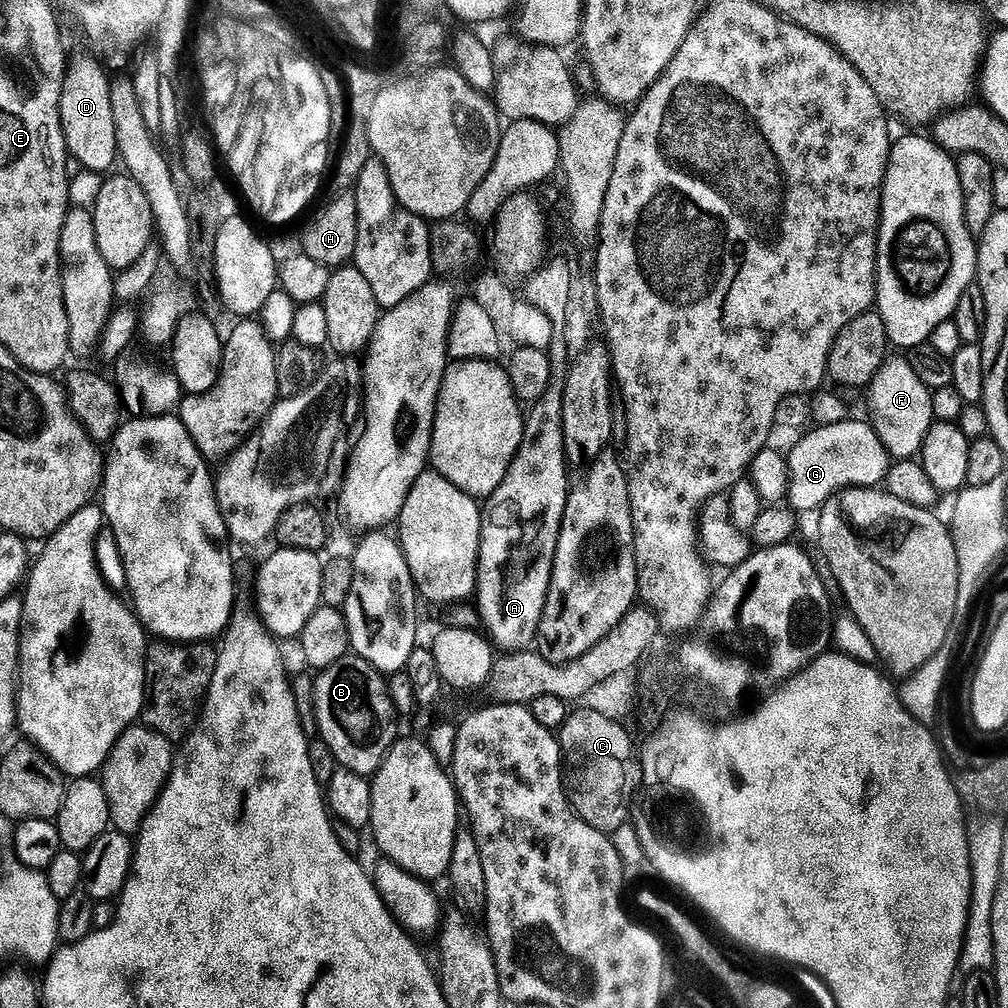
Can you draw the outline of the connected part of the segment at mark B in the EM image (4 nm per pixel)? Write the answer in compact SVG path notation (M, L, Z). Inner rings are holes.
M349 654L334 662L334 666L323 669L315 682L319 739L334 750L334 758L341 769L359 776L375 776L398 739L398 713L388 692L385 673L361 656Z

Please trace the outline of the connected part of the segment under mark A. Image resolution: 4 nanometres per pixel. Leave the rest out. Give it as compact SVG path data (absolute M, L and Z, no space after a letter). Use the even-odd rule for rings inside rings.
M549 390L531 409L532 420L530 416L524 429L524 443L520 446L520 453L516 455L502 486L498 486L494 495L487 497L482 508L484 522L480 535L480 577L476 580L474 604L480 611L481 622L491 643L497 649L506 648L502 650L509 653L533 647L548 601L552 567L570 491L570 465L564 452L563 400L563 391Z

